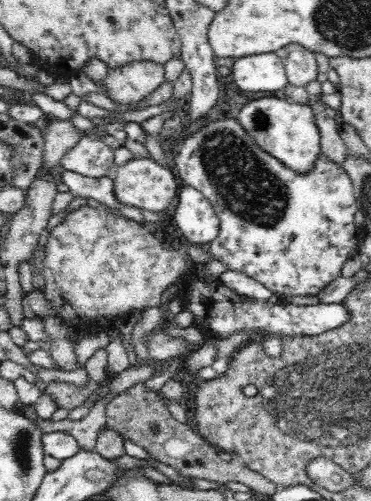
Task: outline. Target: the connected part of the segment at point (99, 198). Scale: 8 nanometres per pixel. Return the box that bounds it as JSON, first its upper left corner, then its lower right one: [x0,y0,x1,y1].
[58,170,141,222]

